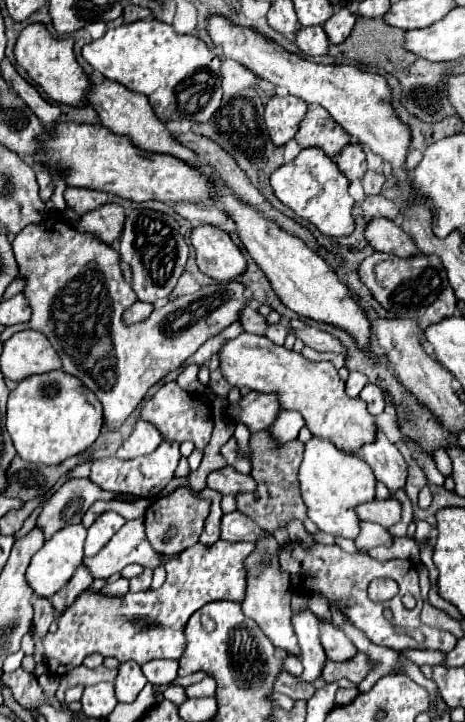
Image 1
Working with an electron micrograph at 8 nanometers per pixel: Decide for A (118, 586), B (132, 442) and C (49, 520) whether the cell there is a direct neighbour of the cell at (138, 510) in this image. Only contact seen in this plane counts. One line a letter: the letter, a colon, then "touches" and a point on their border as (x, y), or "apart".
A: apart
B: apart
C: touches (92, 504)

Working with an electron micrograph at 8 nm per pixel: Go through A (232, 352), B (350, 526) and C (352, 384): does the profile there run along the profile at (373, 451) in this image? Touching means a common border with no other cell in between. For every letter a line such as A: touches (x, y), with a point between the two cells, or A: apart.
A: touches (369, 443)
B: touches (369, 466)
C: apart

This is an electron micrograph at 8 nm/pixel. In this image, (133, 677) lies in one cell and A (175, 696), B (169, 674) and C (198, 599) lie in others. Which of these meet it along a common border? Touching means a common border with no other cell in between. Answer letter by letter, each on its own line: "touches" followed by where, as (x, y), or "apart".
A: apart
B: touches (143, 674)
C: touches (131, 660)

